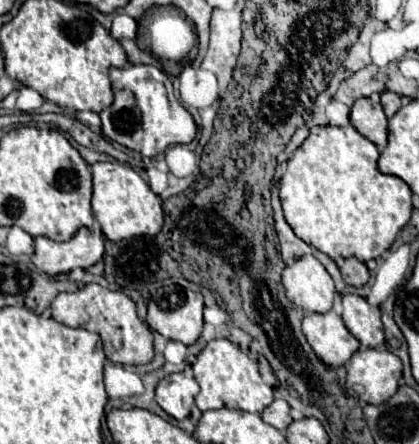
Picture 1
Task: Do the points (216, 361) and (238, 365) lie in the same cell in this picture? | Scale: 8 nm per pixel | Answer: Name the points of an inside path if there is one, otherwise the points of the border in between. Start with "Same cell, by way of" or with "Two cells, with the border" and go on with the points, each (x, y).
Same cell, by way of (227, 360)

